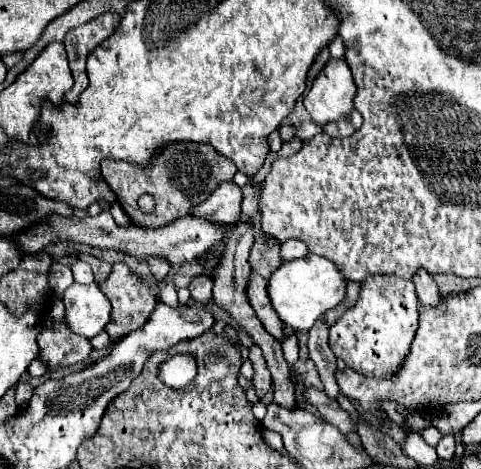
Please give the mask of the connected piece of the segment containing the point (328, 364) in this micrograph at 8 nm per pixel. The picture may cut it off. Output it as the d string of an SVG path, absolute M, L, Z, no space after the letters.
M320 317L314 327L308 331L310 339L308 339L308 351L310 351L310 359L316 363L320 379L324 383L324 391L330 399L336 401L340 389L334 381L334 371L336 371L336 357L334 353L328 349L328 325L324 321L324 317Z

